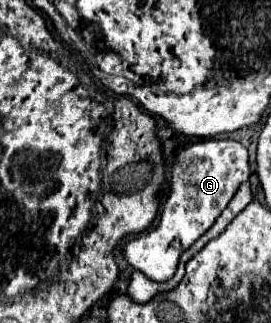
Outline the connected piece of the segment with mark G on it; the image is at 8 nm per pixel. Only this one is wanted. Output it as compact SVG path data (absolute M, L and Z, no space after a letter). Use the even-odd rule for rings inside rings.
M203 140L185 147L175 158L169 194L163 202L159 224L129 240L123 246L123 258L129 262L129 266L155 282L171 278L171 274L175 274L179 254L213 226L239 184L247 182L249 176L251 168L247 148L235 140Z

